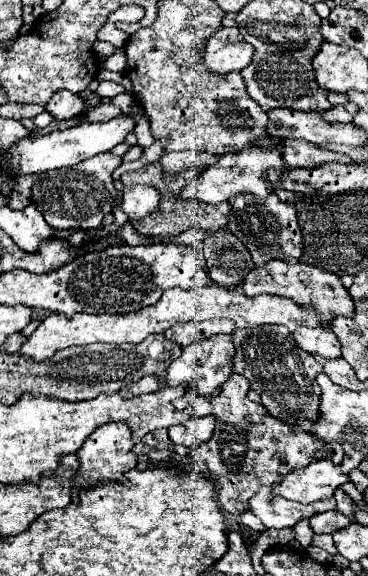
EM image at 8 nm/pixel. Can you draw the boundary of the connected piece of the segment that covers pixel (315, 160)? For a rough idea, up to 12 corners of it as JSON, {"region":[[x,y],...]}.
{"region":[[305,139],[281,141],[289,167],[351,163],[351,157],[327,151]]}

